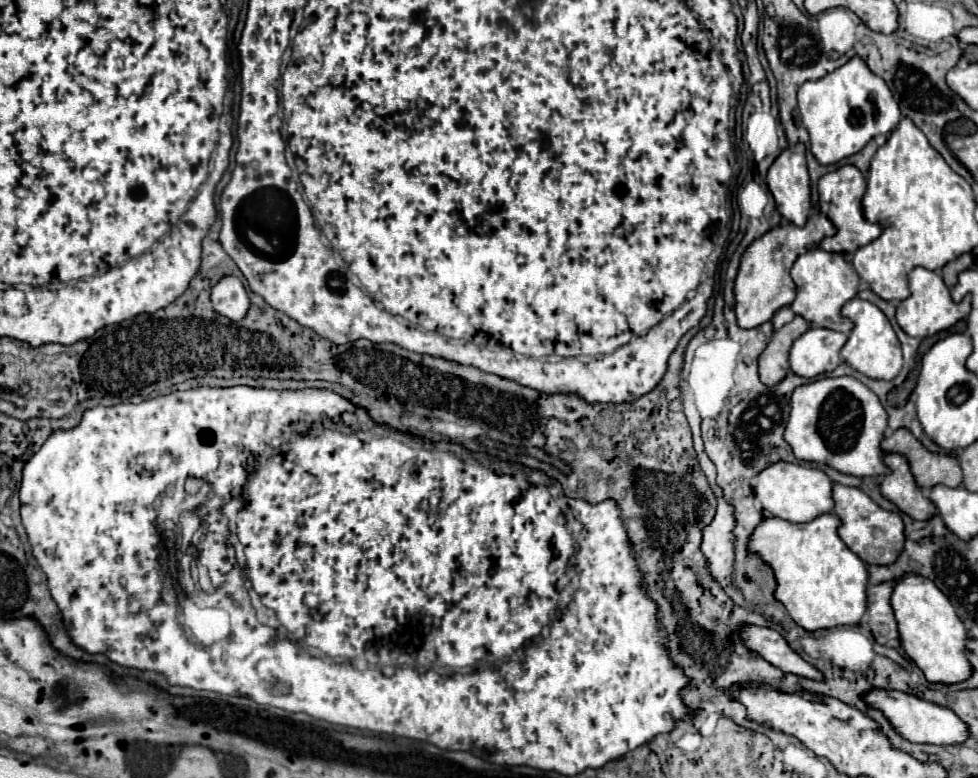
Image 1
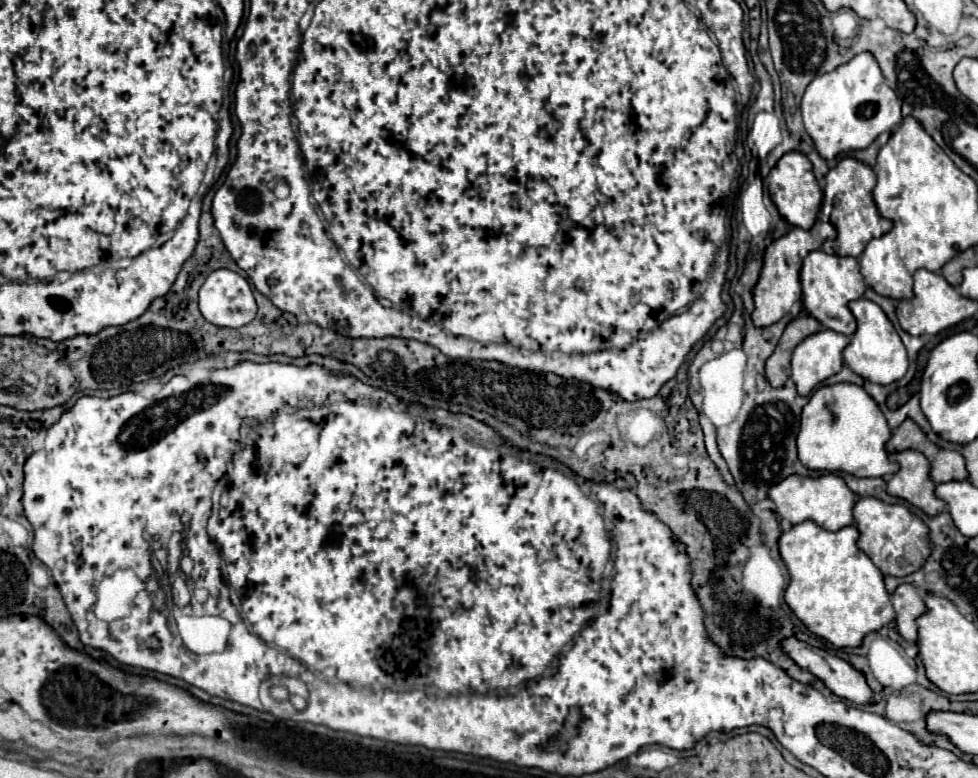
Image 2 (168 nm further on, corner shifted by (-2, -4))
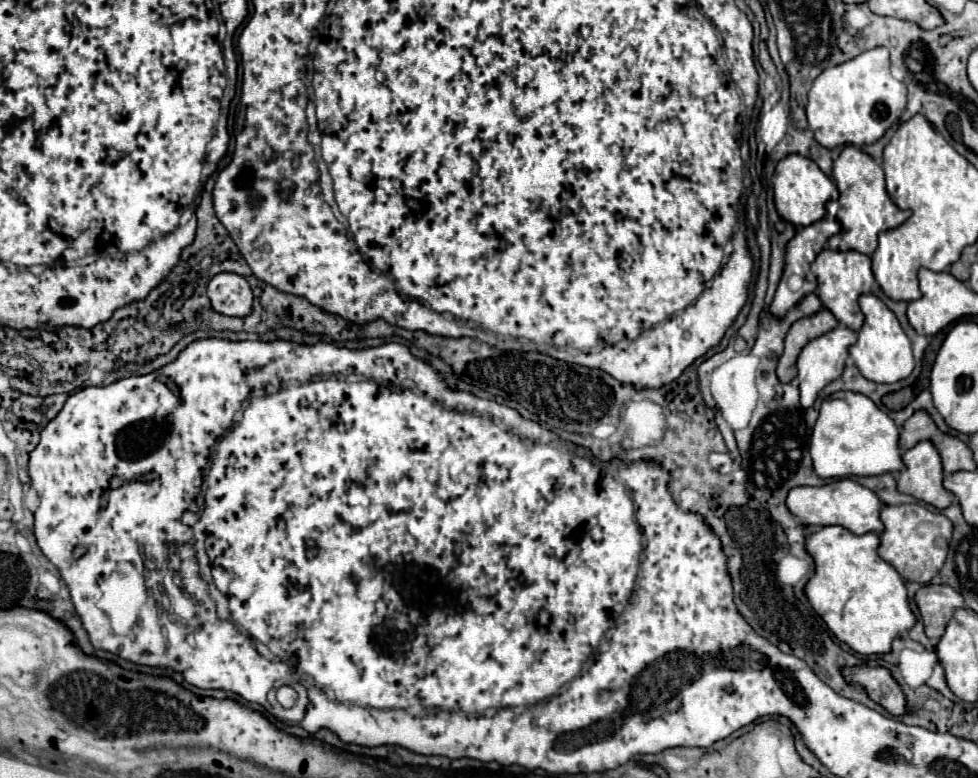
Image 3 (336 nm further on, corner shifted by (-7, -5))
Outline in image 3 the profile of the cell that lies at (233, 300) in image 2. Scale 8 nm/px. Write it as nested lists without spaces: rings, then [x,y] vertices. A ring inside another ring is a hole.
[[[221,272],[211,278],[207,294],[217,312],[225,316],[247,316],[253,308],[251,286],[243,276]]]

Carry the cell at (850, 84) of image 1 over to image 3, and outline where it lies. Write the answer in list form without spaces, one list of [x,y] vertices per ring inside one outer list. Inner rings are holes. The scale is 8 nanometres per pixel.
[[[885,46],[867,50],[843,64],[825,68],[815,80],[809,90],[809,104],[807,104],[807,118],[809,128],[815,134],[815,140],[825,148],[835,148],[843,144],[853,146],[865,146],[877,142],[901,116],[907,104],[907,86],[901,80],[895,80],[891,76],[891,62],[889,62],[889,50]]]

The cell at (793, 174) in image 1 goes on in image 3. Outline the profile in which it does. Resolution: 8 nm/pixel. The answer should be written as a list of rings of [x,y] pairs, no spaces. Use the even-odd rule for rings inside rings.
[[[789,154],[777,164],[773,175],[773,190],[779,216],[795,226],[809,226],[821,220],[825,214],[825,204],[839,198],[837,186],[821,172],[821,168],[813,160],[801,154]]]

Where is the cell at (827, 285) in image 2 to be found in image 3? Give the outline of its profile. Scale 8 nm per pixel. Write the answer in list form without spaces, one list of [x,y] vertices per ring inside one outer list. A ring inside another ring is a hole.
[[[825,248],[817,260],[813,262],[813,274],[817,276],[819,282],[819,300],[823,302],[825,308],[829,308],[833,312],[833,316],[837,316],[839,322],[843,322],[847,328],[851,330],[859,330],[863,326],[863,312],[859,310],[859,296],[871,292],[871,286],[875,282],[873,270],[871,270],[871,258],[867,254],[849,250],[849,252],[837,252],[837,250],[829,250]]]

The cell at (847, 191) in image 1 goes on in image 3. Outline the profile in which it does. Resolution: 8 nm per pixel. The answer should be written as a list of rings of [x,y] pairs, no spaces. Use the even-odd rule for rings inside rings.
[[[845,146],[841,156],[833,164],[833,178],[839,188],[839,212],[837,220],[841,224],[841,232],[828,240],[832,250],[857,250],[861,254],[871,256],[877,248],[877,236],[885,230],[897,228],[909,218],[909,210],[899,210],[885,188],[885,176],[881,166],[863,150],[855,146]]]

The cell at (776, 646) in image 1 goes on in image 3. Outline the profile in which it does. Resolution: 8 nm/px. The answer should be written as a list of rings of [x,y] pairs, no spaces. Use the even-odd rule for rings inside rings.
[[[881,666],[845,668],[845,678],[853,684],[863,686],[869,692],[871,700],[879,702],[893,716],[903,716],[909,712],[905,692],[901,690],[901,686],[895,682],[887,668]]]

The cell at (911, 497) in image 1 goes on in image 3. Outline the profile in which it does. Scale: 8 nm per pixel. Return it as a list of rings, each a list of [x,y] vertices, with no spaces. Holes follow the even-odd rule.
[[[923,440],[903,454],[905,468],[899,474],[897,490],[917,500],[923,500],[935,508],[947,508],[953,502],[953,494],[943,488],[941,456],[933,442]]]

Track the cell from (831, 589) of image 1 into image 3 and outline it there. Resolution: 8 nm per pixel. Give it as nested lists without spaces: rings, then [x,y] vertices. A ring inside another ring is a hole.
[[[825,526],[823,530],[819,530],[817,534],[807,538],[807,550],[815,560],[815,574],[809,580],[805,594],[811,600],[815,612],[825,620],[825,624],[829,626],[829,630],[845,644],[849,644],[855,652],[863,654],[863,656],[871,656],[871,654],[887,654],[891,652],[891,642],[895,638],[901,638],[905,632],[909,632],[917,618],[911,610],[909,604],[909,594],[907,594],[907,586],[905,580],[897,574],[897,570],[885,562],[879,556],[879,534],[863,534],[857,536],[849,530],[845,530],[843,526]]]

